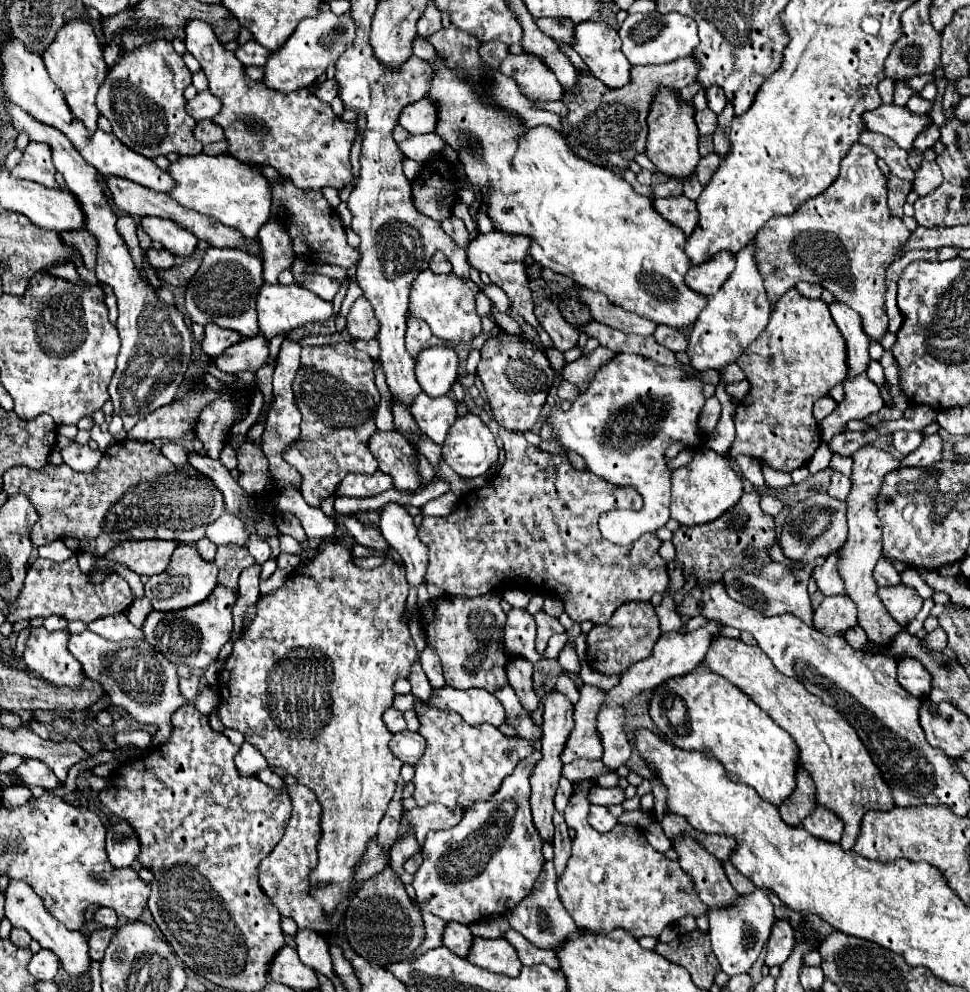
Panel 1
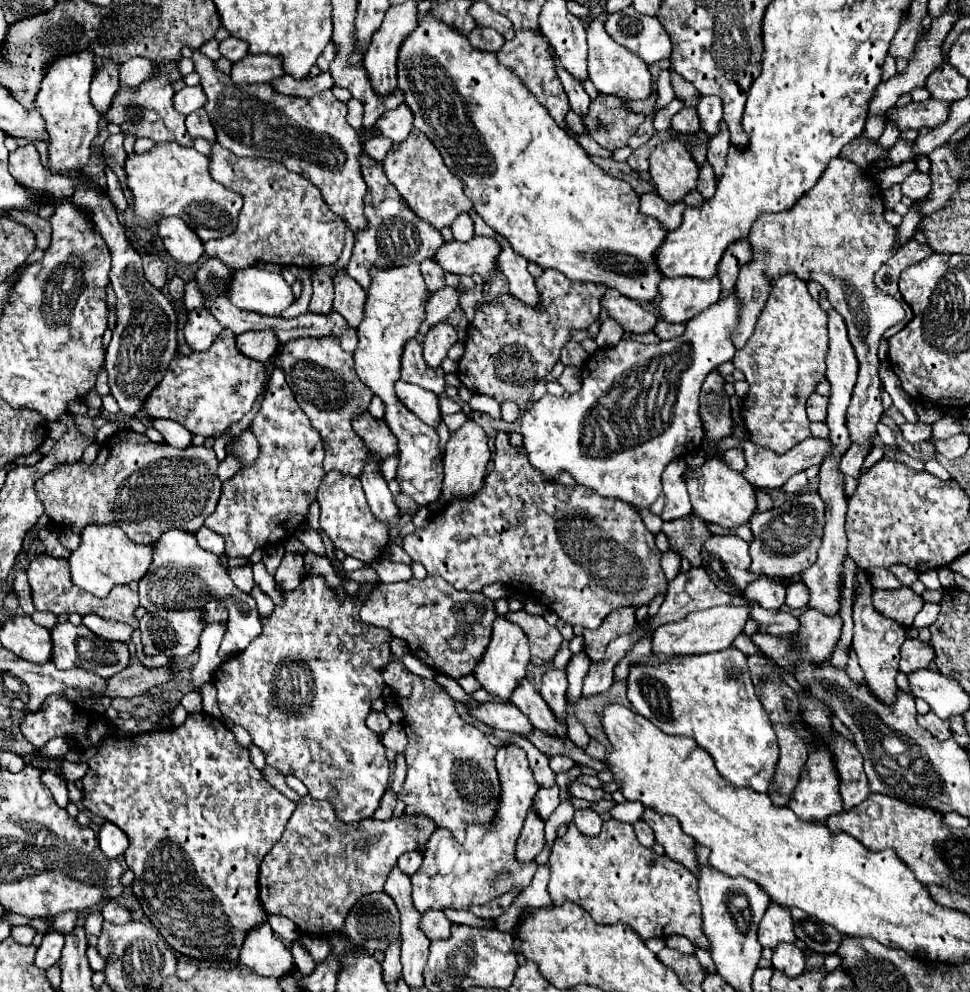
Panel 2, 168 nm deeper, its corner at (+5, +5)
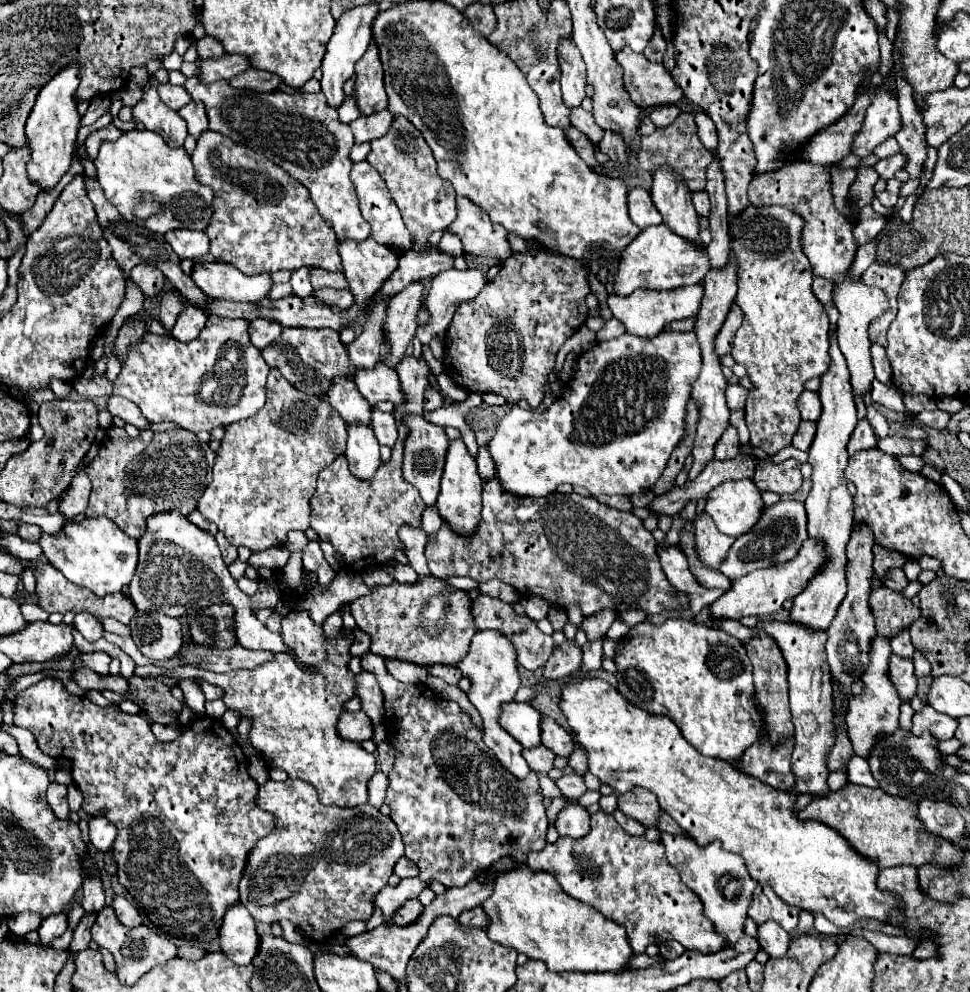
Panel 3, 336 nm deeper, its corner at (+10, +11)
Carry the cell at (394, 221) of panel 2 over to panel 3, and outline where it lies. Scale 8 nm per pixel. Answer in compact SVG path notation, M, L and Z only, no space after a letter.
M358 162L358 164L352 166L350 178L352 178L354 186L356 186L362 216L372 226L370 238L374 238L378 244L384 244L384 246L396 246L400 250L408 250L412 246L412 236L408 234L408 230L406 230L406 226L402 222L400 210L398 210L398 206L394 206L394 200L392 200L388 188L386 188L384 180L380 178L380 174L368 162Z

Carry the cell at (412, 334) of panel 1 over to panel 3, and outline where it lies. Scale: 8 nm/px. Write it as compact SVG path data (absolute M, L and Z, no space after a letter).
M404 356L402 362L398 364L396 372L402 382L402 392L406 394L406 406L394 408L400 436L398 436L398 442L392 446L390 460L380 464L374 478L362 482L362 480L354 478L354 474L350 474L346 458L340 456L320 472L318 488L316 488L314 496L310 498L312 500L310 508L312 508L314 532L322 540L328 540L334 546L334 550L342 556L344 564L350 566L350 570L354 570L354 572L364 572L372 566L380 566L380 564L394 560L396 550L400 550L400 548L404 550L404 546L398 538L398 528L402 524L420 528L422 512L426 510L426 504L422 502L418 490L414 490L414 486L410 486L402 478L402 450L404 450L404 440L408 436L408 426L404 426L404 416L424 412L422 398L424 398L424 390L428 386L430 368L422 358L416 360L414 356Z

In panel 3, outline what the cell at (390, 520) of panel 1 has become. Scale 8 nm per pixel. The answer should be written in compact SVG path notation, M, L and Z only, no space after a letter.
M348 424L348 444L344 454L348 458L352 474L362 480L374 476L376 468L382 462L376 434L366 424Z

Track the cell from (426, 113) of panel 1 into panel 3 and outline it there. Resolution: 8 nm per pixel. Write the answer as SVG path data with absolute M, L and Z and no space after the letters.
M382 110L380 114L372 114L372 116L360 116L358 120L354 120L350 124L350 128L354 132L354 140L360 144L360 142L370 142L370 140L382 138L388 132L392 120L394 120L394 116L388 110Z

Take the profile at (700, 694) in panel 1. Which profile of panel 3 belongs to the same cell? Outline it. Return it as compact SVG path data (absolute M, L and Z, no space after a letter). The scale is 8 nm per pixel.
M668 618L660 626L644 620L632 626L624 640L618 644L614 664L618 668L618 692L650 714L664 714L672 718L682 736L704 756L736 762L744 754L744 750L758 740L760 714L752 704L752 662L746 654L744 644L730 634L676 618Z

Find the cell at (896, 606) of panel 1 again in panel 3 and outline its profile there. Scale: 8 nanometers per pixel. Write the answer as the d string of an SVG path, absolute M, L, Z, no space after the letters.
M886 586L872 590L870 594L870 608L876 616L876 630L884 638L894 638L902 630L892 630L892 620L898 620L896 628L908 628L918 616L920 608L914 606L908 598L904 598L900 592L894 592Z

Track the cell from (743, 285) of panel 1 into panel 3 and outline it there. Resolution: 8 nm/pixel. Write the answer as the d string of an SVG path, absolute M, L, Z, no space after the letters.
M662 332L654 338L622 334L620 338L598 342L580 356L578 372L548 410L532 412L512 406L496 426L488 452L502 490L516 498L540 498L556 492L560 484L584 486L592 494L632 496L650 490L684 434L686 402L700 370L702 356L694 332Z

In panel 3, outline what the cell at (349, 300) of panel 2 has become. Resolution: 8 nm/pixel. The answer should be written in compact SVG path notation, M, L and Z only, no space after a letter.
M312 268L310 270L310 282L312 288L348 288L348 282L342 272L328 272L322 268Z

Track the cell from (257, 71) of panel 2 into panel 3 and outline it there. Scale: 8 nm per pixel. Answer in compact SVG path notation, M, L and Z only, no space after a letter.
M224 54L222 58L202 60L200 68L198 68L198 80L206 82L206 84L218 82L218 80L228 80L228 78L232 78L232 76L236 76L248 68L250 68L250 62L246 56Z

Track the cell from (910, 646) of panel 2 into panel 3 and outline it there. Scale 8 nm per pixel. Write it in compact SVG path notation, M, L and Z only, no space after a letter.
M890 656L888 678L894 684L894 688L896 688L902 702L908 702L916 696L918 680L914 676L914 664L910 660L900 658L900 656Z

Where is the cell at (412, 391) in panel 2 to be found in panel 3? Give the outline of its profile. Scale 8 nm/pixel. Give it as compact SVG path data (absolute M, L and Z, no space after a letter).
M378 364L370 370L354 370L352 380L356 384L356 390L370 402L370 406L384 400L390 400L394 406L406 402L396 370L384 364Z

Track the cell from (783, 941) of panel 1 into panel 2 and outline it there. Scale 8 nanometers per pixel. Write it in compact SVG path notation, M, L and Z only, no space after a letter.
M771 902L759 924L757 936L759 936L759 944L771 950L775 950L781 942L795 942L789 910Z

